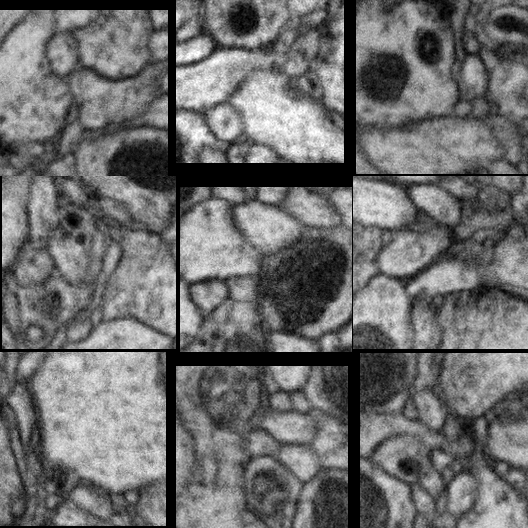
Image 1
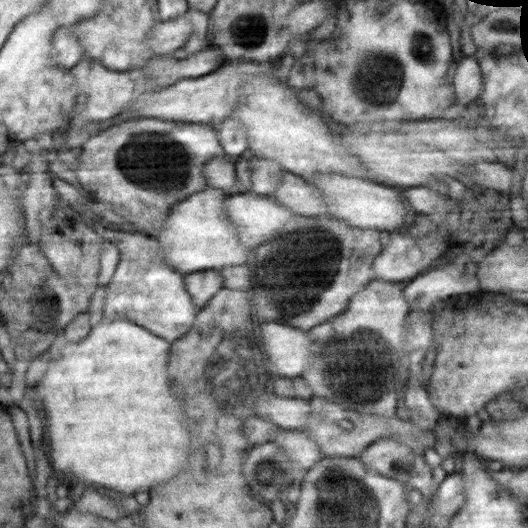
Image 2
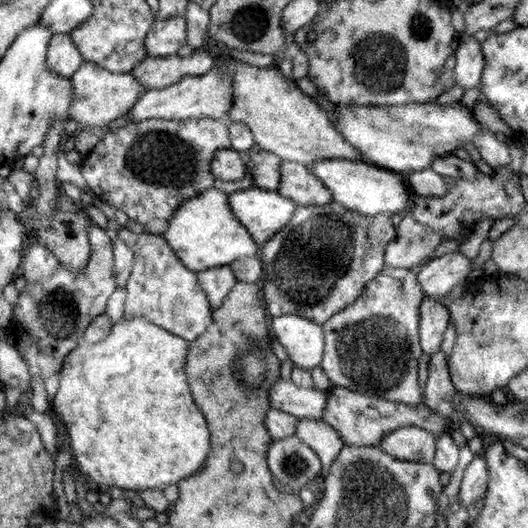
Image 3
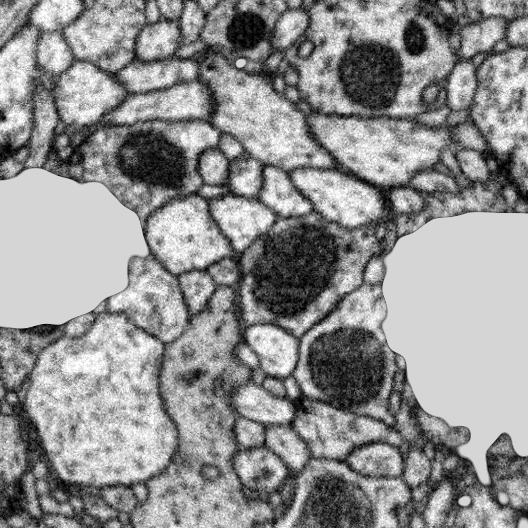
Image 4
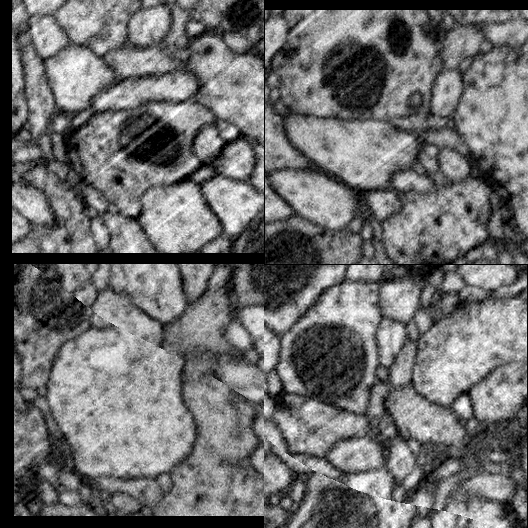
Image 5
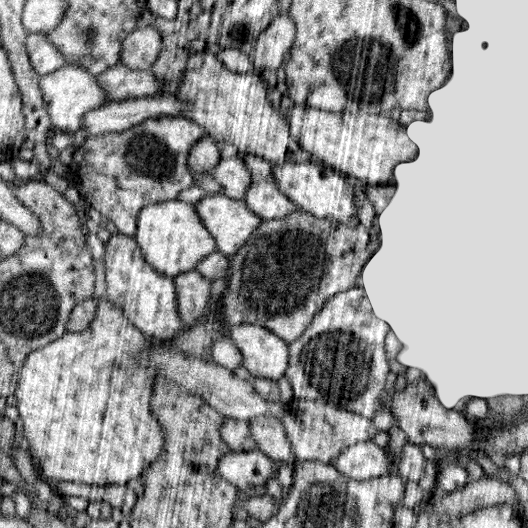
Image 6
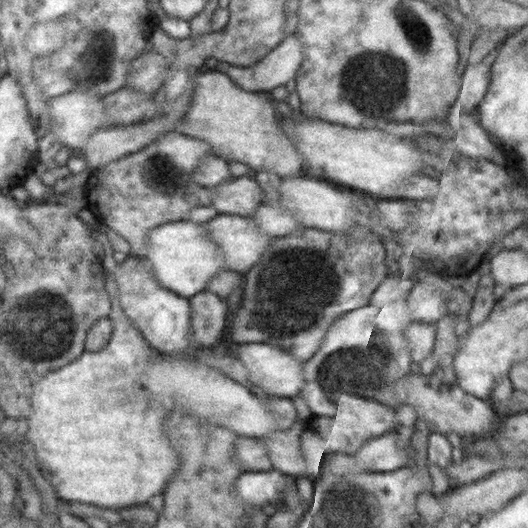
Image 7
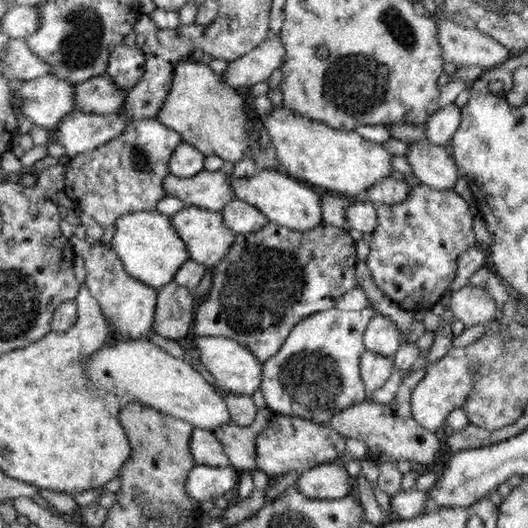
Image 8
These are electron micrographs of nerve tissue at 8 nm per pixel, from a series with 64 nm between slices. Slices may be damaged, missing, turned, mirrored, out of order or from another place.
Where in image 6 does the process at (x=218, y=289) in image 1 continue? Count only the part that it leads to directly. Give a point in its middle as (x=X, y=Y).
(x=193, y=289)

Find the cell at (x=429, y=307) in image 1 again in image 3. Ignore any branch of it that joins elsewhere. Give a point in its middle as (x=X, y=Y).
(x=434, y=317)

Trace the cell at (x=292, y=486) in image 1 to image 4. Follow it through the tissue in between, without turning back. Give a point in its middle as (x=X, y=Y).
(x=259, y=468)

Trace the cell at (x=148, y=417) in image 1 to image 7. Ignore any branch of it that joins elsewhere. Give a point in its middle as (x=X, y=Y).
(x=99, y=440)

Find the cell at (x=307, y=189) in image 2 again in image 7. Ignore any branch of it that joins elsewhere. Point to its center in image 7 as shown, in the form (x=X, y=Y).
(x=274, y=219)

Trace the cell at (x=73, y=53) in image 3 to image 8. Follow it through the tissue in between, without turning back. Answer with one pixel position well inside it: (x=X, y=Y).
(x=18, y=60)

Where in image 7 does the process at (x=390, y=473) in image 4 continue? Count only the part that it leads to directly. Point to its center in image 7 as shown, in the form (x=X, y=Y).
(x=387, y=453)

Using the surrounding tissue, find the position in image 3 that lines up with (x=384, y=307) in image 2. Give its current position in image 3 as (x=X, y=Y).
(x=402, y=292)

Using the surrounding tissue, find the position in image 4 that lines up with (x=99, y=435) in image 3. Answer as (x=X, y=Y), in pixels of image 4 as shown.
(x=73, y=432)

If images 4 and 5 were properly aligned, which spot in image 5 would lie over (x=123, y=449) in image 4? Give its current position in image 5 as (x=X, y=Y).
(x=149, y=442)

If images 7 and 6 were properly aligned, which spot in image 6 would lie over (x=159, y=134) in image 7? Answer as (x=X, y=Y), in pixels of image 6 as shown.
(x=145, y=114)

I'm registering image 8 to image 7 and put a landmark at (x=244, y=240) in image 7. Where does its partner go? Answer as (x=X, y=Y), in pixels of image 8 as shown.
(x=218, y=234)

